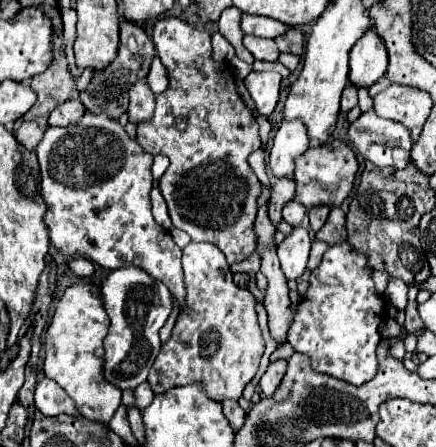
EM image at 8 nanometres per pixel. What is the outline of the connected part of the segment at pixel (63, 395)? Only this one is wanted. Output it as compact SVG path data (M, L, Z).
M49 378L41 380L35 388L35 408L47 418L53 418L59 414L81 418L81 414L77 414L73 400L67 396L67 392L63 392L63 388L57 382L51 382Z

